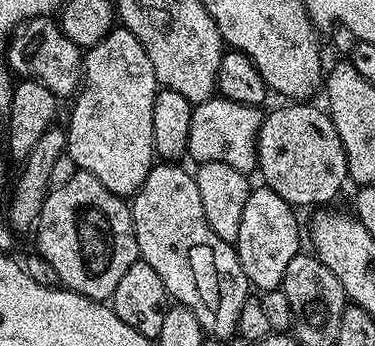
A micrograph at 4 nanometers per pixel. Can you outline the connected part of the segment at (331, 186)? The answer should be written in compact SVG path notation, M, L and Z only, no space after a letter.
M313 102L282 104L285 105L261 121L257 135L257 172L265 179L264 187L275 190L279 198L298 209L312 204L325 206L340 194L341 187L349 180L343 142L324 107L316 108Z

